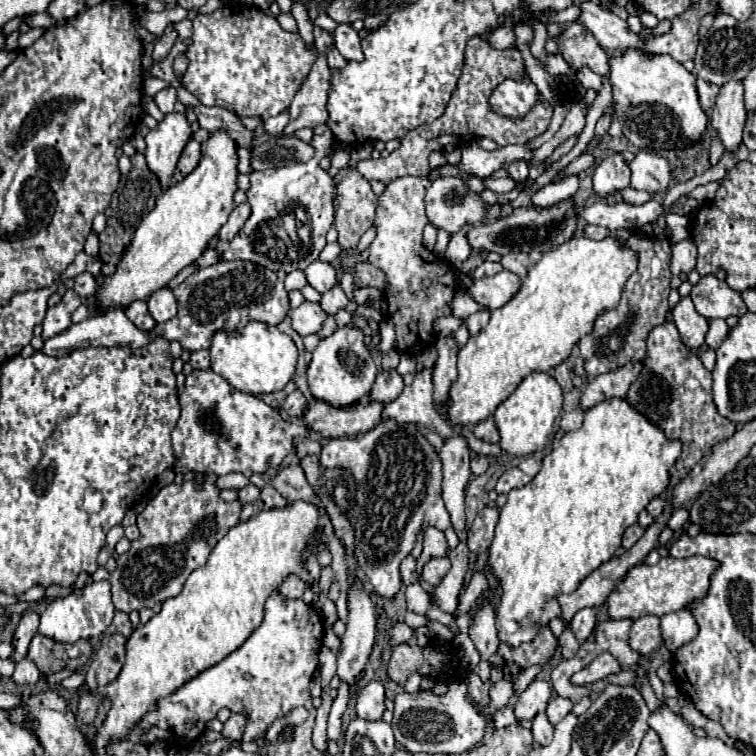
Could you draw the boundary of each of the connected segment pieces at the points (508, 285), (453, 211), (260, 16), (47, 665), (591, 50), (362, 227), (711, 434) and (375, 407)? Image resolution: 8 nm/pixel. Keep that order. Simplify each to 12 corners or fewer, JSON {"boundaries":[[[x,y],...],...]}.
{"boundaries":[[[509,270],[473,280],[467,292],[489,310],[501,308],[521,286]],[[459,176],[427,190],[427,218],[449,234],[483,224],[489,204]],[[257,6],[193,18],[179,80],[205,106],[267,120],[317,48]],[[35,634],[27,658],[49,676],[83,668],[93,648],[87,640],[59,644]],[[581,22],[557,36],[559,56],[579,72],[609,72],[607,52]],[[355,168],[337,186],[341,248],[373,226],[377,196]],[[673,322],[647,336],[627,400],[683,442],[685,478],[735,424]],[[321,400],[303,418],[323,438],[357,436],[383,420],[385,402],[335,408]]]}

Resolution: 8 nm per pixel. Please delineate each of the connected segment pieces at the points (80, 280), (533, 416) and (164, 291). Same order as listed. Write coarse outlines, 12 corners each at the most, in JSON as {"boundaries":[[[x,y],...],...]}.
{"boundaries":[[[89,272],[75,276],[75,290],[81,298],[93,296],[97,278]],[[531,372],[493,414],[499,446],[513,456],[543,450],[563,394]],[[171,288],[153,292],[147,300],[157,322],[177,314],[177,300]]]}

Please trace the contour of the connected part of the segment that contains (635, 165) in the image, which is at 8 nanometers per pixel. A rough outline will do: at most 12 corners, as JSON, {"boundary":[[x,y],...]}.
{"boundary":[[639,152],[629,164],[631,188],[667,190],[671,174],[663,156]]}

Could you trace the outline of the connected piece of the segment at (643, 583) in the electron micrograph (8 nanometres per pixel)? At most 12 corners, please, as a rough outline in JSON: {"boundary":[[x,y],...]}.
{"boundary":[[717,562],[633,566],[607,596],[611,620],[663,616],[703,598]]}

